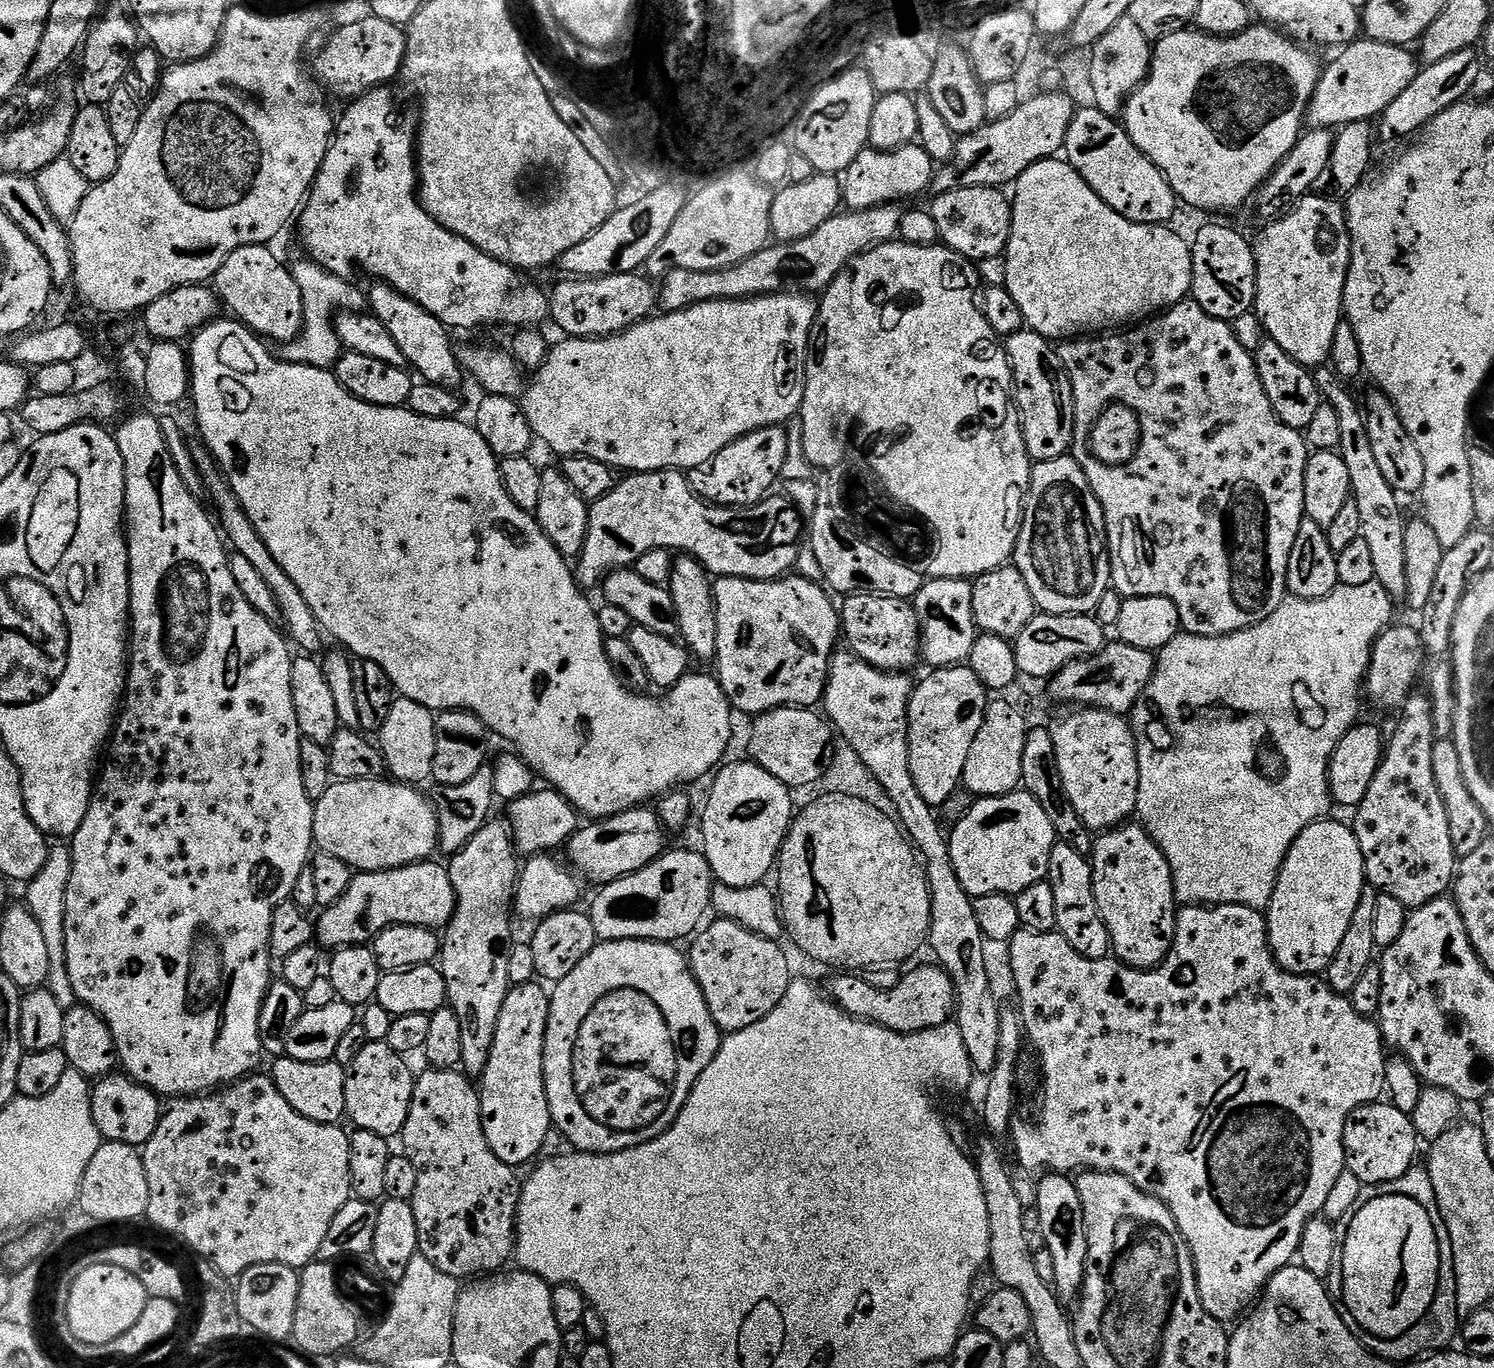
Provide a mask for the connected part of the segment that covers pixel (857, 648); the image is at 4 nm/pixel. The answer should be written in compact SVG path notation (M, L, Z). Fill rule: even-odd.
M854 592L843 597L844 608L842 604L842 636L846 641L848 639L847 647L858 658L862 658L868 664L873 664L875 668L882 668L885 670L912 670L912 668L921 659L922 653L920 651L920 619L916 613L916 605L912 600L903 600L902 598L894 598L893 596L875 596L872 592Z

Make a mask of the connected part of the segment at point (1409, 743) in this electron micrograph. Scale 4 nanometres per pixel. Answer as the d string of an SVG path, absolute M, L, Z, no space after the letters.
M1413 694L1409 696L1399 716L1400 725L1397 726L1396 733L1390 736L1390 739L1387 741L1384 750L1384 760L1378 766L1378 774L1374 774L1374 782L1370 782L1370 790L1366 790L1366 798L1362 798L1362 802L1355 809L1356 824L1354 823L1354 831L1358 838L1358 846L1362 850L1364 875L1367 883L1375 888L1377 893L1385 892L1386 894L1390 894L1390 898L1398 898L1398 902L1402 902L1410 910L1415 910L1432 900L1441 899L1447 893L1444 891L1447 888L1449 891L1453 887L1458 871L1458 857L1454 850L1454 842L1450 834L1450 818L1446 814L1446 802L1442 802L1442 794L1438 792L1438 782L1434 782L1434 746L1438 739L1438 729L1436 726L1436 716L1432 713L1431 699L1427 695L1419 696L1419 694Z

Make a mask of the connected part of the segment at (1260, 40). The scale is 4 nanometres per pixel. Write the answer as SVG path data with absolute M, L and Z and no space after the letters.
M1250 26L1237 36L1209 36L1206 32L1189 30L1170 34L1166 38L1155 41L1152 49L1152 69L1148 72L1148 79L1140 83L1135 94L1128 100L1127 107L1124 108L1122 117L1124 129L1130 134L1134 146L1138 146L1138 150L1142 150L1142 154L1146 154L1146 158L1150 158L1150 162L1154 162L1154 166L1158 166L1158 170L1164 172L1181 205L1189 204L1190 207L1201 208L1204 212L1232 212L1235 208L1242 207L1247 200L1249 203L1263 186L1264 181L1290 154L1290 150L1294 150L1294 146L1300 141L1305 131L1308 107L1320 81L1322 64L1316 61L1314 53L1307 52L1312 50L1275 27L1256 27Z

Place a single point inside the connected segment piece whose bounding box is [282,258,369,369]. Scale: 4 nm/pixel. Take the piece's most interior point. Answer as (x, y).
(325, 294)

